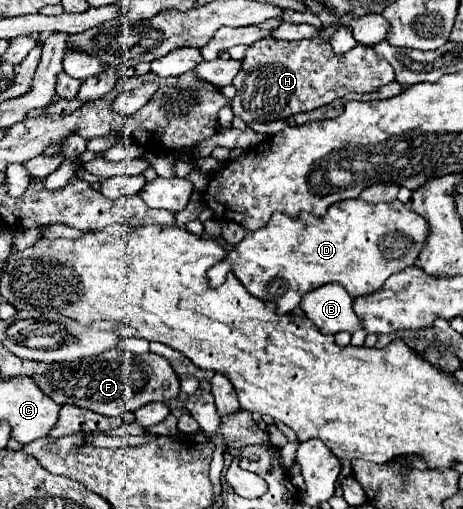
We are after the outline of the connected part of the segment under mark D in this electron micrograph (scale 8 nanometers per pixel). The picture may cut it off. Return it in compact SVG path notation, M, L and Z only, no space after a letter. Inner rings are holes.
M361 199L339 201L329 207L325 217L301 213L299 219L293 219L275 213L269 225L249 231L225 261L209 269L207 277L217 287L233 271L251 295L277 303L277 313L285 315L295 311L309 291L327 283L341 283L351 297L381 289L393 273L417 263L429 233L429 223L401 201L377 205Z

